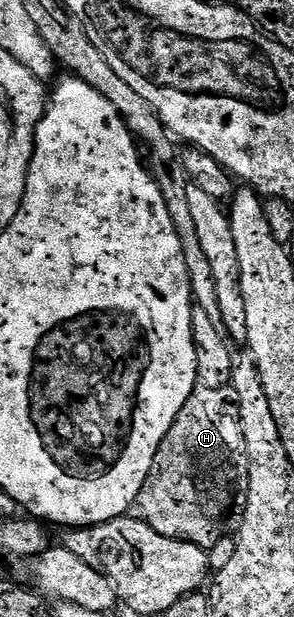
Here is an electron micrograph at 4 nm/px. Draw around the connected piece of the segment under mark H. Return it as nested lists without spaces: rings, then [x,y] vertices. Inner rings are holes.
[[[197,386],[186,405],[182,405],[182,413],[178,413],[174,425],[170,425],[170,433],[166,433],[162,445],[158,445],[154,465],[150,465],[150,473],[136,498],[134,515],[150,525],[150,529],[162,533],[162,537],[211,549],[218,541],[239,531],[250,489],[250,461],[246,457],[242,425],[234,414],[233,399],[231,390]]]

